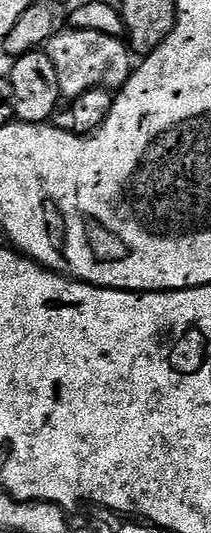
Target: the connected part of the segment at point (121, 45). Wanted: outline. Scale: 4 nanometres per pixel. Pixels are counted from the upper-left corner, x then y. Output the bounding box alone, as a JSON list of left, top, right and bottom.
[47,27,131,98]

